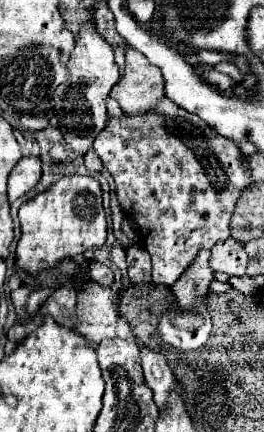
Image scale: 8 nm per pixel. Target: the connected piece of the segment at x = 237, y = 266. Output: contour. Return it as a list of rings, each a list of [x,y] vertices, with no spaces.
[[[229,238],[215,244],[215,248],[211,248],[209,264],[215,272],[225,272],[229,276],[245,276],[247,252],[243,250],[241,242]]]

